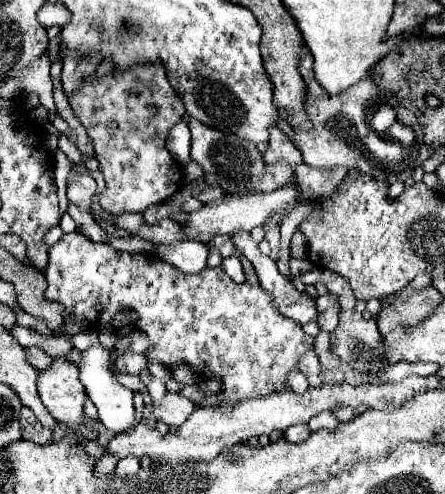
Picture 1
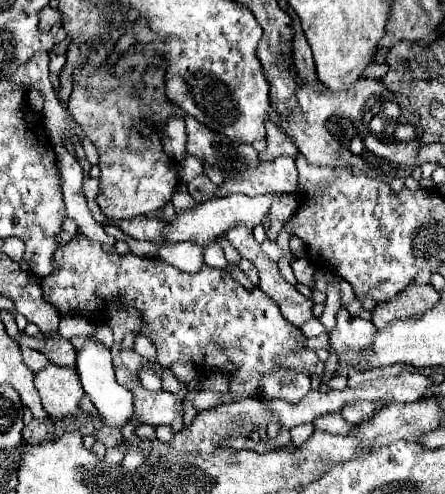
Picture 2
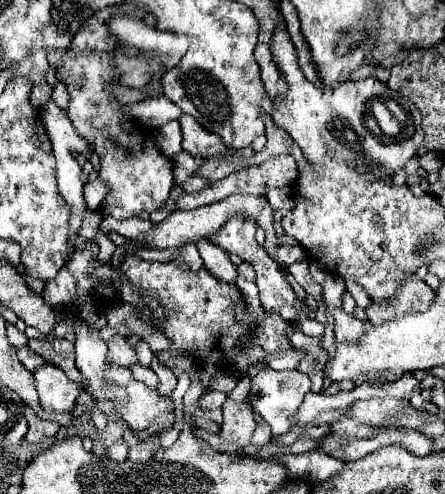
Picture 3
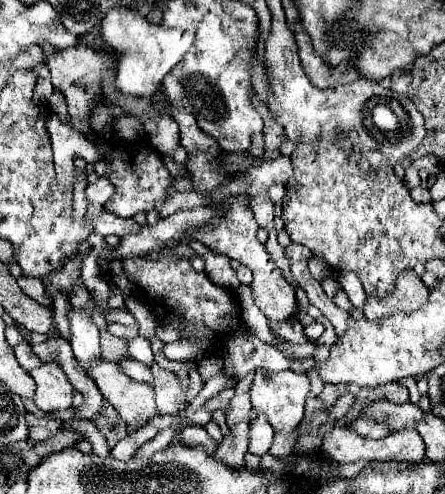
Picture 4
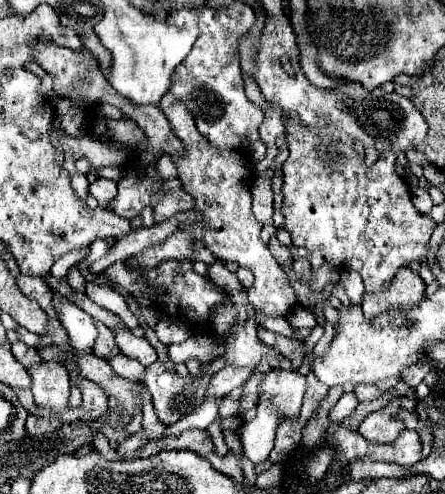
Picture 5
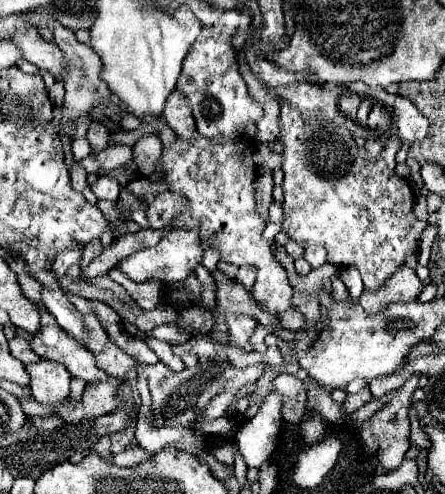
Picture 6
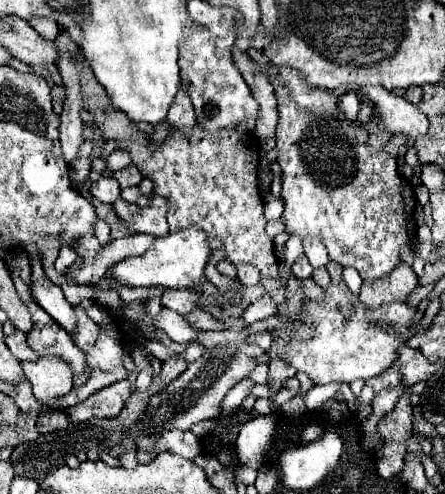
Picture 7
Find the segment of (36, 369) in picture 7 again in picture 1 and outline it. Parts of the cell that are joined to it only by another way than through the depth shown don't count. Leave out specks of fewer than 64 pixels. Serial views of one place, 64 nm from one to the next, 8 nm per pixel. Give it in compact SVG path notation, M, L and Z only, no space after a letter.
M54 360L50 368L38 374L38 394L54 420L66 426L78 426L84 412L86 392L78 380L78 368L66 360Z

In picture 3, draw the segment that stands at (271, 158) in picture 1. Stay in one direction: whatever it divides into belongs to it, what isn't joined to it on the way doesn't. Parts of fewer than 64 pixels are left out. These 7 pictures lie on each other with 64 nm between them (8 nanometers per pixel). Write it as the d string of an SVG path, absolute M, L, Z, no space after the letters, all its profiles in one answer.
M262 112L262 118L264 118L264 124L266 124L266 154L268 156L280 156L280 154L288 154L290 152L290 144L292 144L292 138L286 134L286 130L282 130L280 126L274 124L274 120Z

